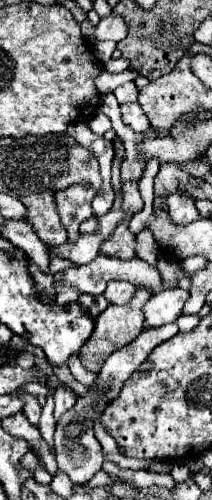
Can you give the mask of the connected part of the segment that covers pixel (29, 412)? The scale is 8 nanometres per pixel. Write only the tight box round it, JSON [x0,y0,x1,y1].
[17,392,41,426]

